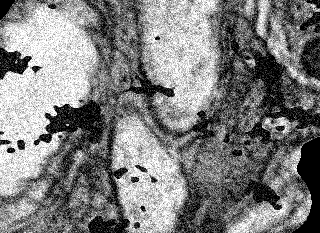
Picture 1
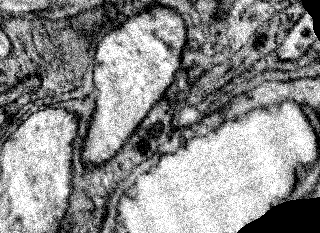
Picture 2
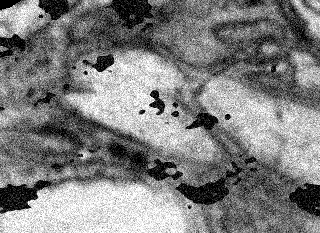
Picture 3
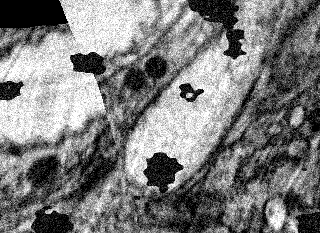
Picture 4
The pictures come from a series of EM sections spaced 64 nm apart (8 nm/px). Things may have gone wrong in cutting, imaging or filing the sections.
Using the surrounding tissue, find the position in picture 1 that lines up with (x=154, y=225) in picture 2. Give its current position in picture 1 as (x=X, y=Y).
(x=53, y=42)

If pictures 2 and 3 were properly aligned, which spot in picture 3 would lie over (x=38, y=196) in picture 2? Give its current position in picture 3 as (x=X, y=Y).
(x=256, y=135)

